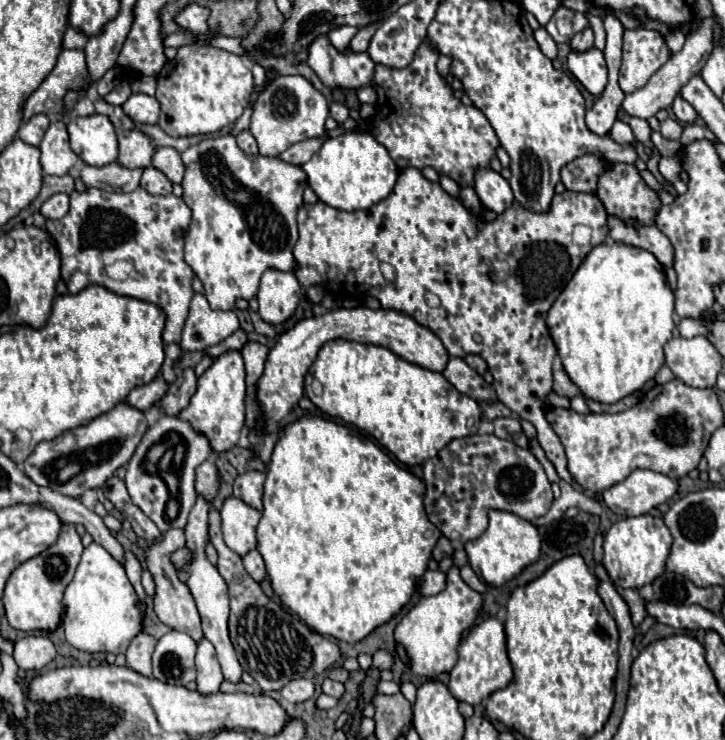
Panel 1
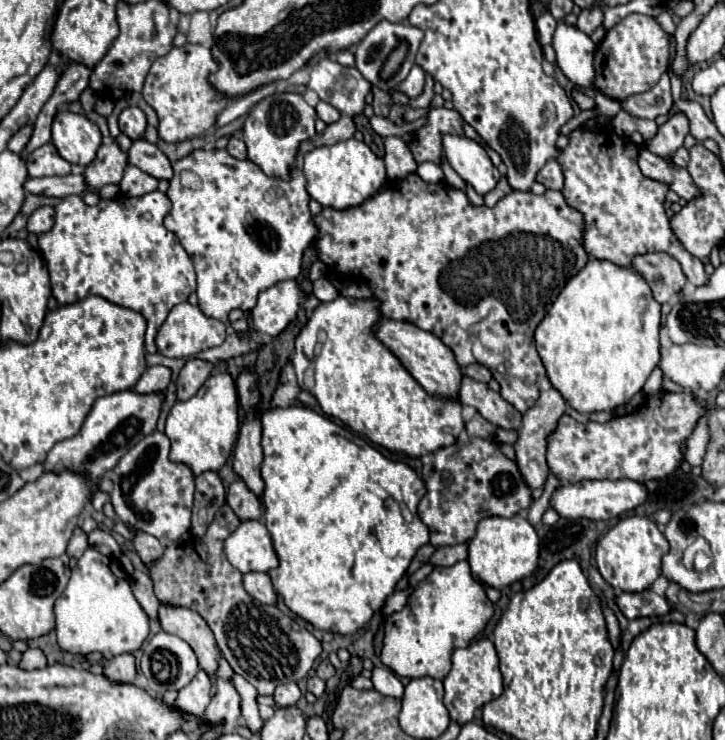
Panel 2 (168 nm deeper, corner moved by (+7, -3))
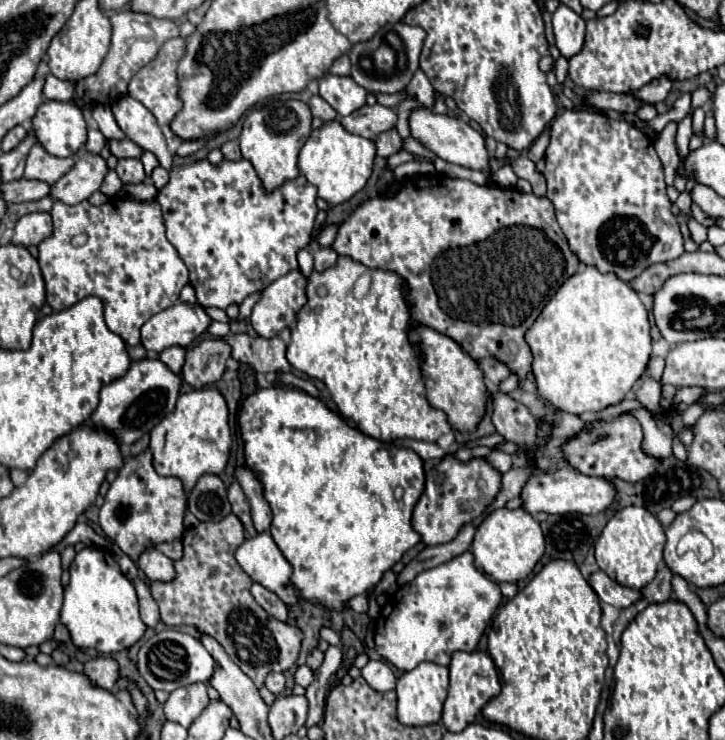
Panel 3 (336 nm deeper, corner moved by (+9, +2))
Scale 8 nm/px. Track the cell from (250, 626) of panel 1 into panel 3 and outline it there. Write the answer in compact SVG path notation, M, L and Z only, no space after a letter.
M233 513L227 515L219 523L199 523L197 527L187 529L183 533L183 551L185 551L185 555L183 555L183 559L175 561L177 577L173 581L169 581L169 583L159 583L159 581L151 583L151 595L157 601L157 605L161 609L161 621L167 627L189 625L189 627L197 627L199 631L211 635L213 639L217 639L221 643L221 647L231 657L231 661L237 663L241 667L241 671L257 687L263 687L263 681L265 681L269 671L283 673L297 661L303 633L301 633L301 629L297 629L293 625L271 619L269 613L265 609L261 609L257 605L257 601L253 599L253 595L251 595L253 581L239 567L239 563L235 561L235 549L245 541L243 531L245 531L243 523Z

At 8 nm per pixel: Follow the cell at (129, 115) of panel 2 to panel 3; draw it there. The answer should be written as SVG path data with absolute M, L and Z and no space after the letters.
M125 95L111 105L111 111L115 115L117 125L127 135L127 139L131 139L139 147L155 153L163 169L167 169L167 171L173 169L173 155L169 153L165 137L149 109L145 109L133 97Z

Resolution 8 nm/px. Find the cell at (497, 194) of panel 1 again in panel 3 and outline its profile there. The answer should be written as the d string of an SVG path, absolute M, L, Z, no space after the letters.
M419 107L419 109L413 109L409 115L409 129L411 129L411 137L417 143L425 145L429 151L433 151L437 157L449 163L457 163L469 169L479 169L489 173L489 153L485 149L485 141L481 133L477 133L467 121L453 115L433 113L427 107Z

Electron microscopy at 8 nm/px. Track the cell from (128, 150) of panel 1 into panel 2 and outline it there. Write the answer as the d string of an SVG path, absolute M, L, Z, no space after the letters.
M111 136L103 138L103 144L97 152L95 162L91 162L83 172L89 184L89 190L99 190L105 184L119 184L127 164L129 164L127 152L121 150L115 138Z

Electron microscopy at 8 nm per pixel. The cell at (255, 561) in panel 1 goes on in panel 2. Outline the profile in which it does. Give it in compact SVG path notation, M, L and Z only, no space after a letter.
M247 572L243 576L243 584L245 584L245 590L259 602L263 604L275 604L277 600L277 594L273 590L273 584L269 580L267 574L263 572Z

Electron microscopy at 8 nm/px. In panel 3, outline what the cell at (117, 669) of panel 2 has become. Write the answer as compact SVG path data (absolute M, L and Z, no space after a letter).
M97 657L85 663L83 673L91 681L91 685L115 691L117 689L117 679L119 679L119 665L111 657Z

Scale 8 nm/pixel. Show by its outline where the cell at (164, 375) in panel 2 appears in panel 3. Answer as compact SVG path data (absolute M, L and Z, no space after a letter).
M175 345L175 347L165 349L163 353L159 353L159 359L161 359L165 365L169 365L169 369L171 369L173 373L181 373L181 367L183 367L183 361L185 361L185 351L187 351L187 349Z

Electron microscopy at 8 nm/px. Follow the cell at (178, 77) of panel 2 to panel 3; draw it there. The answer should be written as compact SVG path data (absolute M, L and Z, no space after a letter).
M177 37L177 39L167 41L161 47L159 55L149 65L145 65L139 73L135 73L135 77L129 81L129 97L133 97L139 103L143 103L155 115L159 125L169 125L169 121L181 109L181 101L177 97L177 77L175 77L175 71L177 71L177 63L179 63L183 53L185 53L185 39Z

